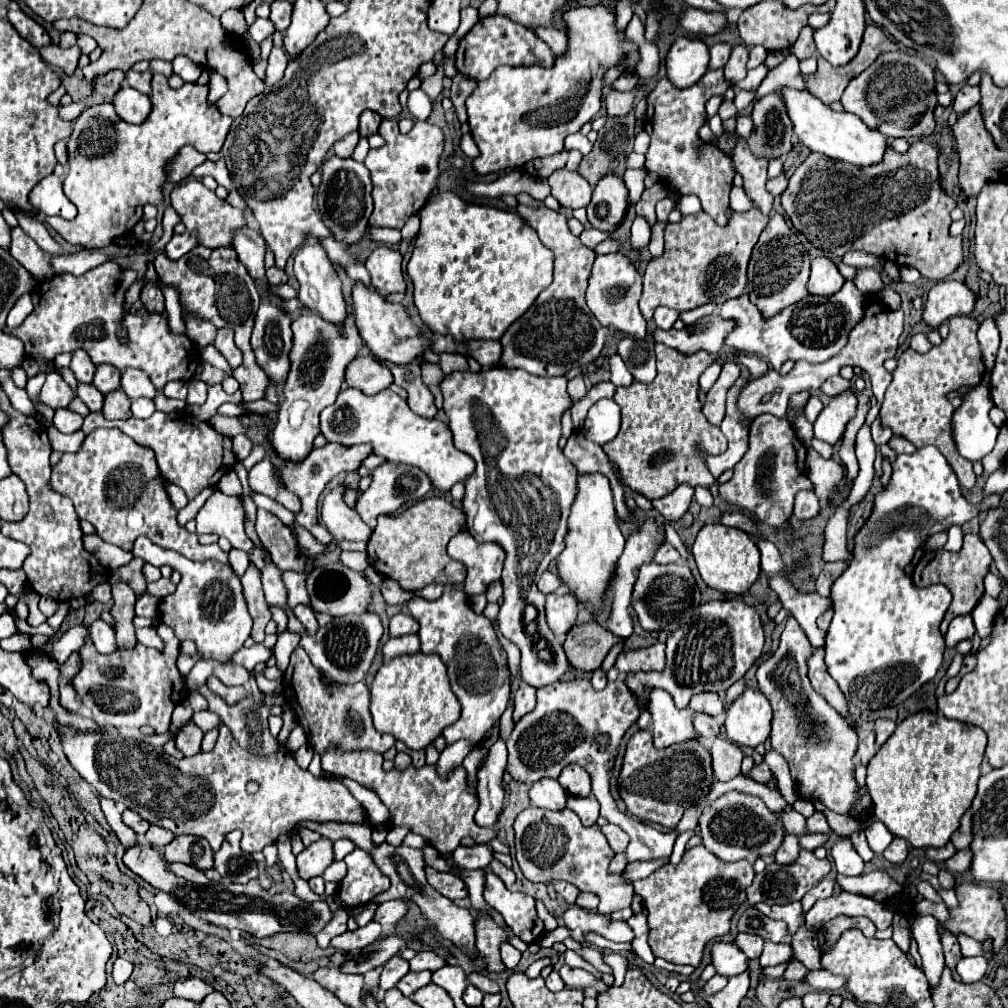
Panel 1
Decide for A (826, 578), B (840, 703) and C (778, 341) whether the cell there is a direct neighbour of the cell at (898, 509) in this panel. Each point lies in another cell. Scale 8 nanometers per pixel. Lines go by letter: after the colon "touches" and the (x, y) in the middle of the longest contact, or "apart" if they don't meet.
A: touches (838, 577)
B: touches (834, 679)
C: apart

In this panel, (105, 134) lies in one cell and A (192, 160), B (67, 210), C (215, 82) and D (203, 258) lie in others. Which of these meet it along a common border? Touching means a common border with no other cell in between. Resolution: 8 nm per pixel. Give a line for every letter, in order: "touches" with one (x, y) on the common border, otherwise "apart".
A: touches (176, 154)
B: touches (70, 201)
C: touches (207, 96)
D: apart

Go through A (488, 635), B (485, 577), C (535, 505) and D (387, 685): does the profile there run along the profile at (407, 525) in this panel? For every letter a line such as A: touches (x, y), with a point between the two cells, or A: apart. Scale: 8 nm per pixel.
A: touches (454, 585)
B: touches (457, 559)
C: touches (466, 516)
D: apart

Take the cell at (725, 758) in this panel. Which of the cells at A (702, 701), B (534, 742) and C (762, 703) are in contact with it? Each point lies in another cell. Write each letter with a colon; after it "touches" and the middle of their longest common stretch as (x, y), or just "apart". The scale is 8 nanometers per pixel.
A: apart
B: touches (719, 780)
C: touches (733, 742)

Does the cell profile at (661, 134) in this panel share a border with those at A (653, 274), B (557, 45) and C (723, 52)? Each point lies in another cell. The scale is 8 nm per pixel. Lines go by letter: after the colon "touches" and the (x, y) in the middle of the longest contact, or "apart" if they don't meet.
A: touches (710, 215)
B: apart
C: touches (715, 68)

